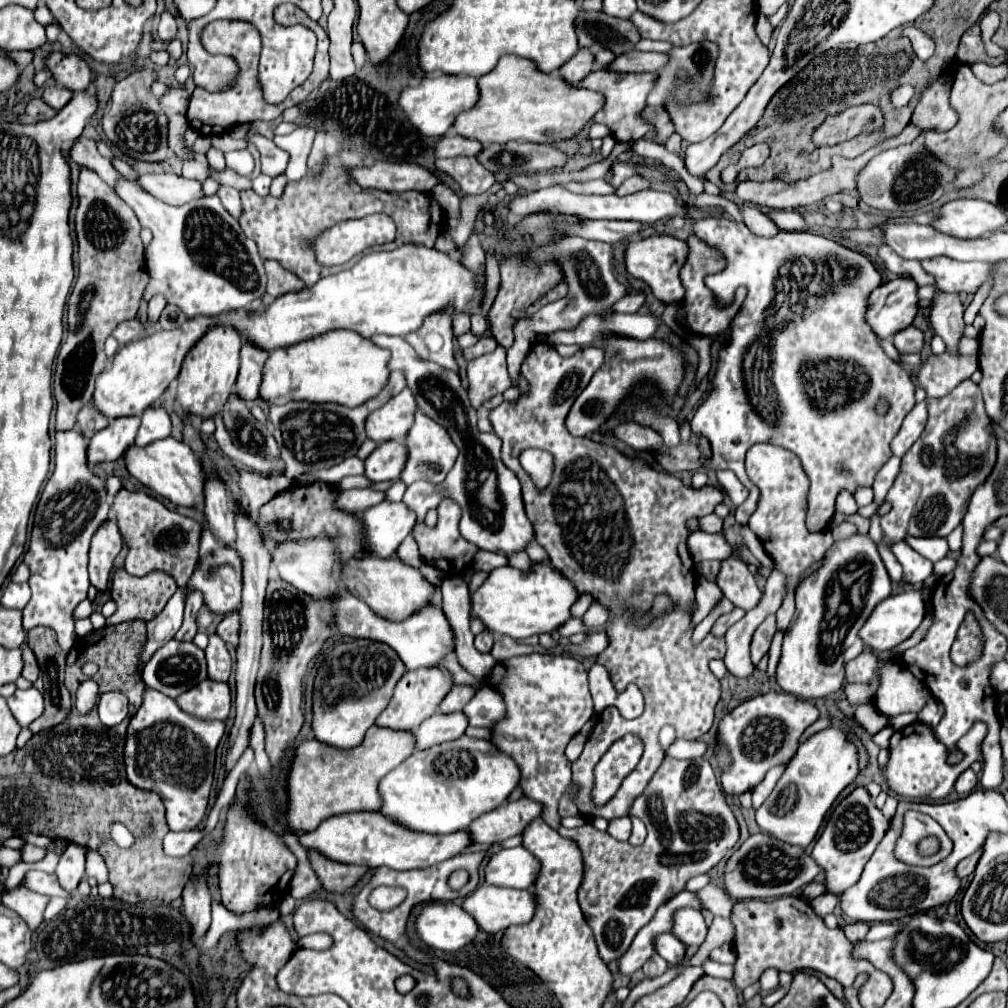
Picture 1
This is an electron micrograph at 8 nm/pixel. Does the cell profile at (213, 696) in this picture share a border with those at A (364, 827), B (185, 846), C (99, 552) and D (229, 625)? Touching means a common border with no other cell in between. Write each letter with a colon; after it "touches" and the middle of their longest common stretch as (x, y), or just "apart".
A: apart
B: apart
C: apart
D: apart

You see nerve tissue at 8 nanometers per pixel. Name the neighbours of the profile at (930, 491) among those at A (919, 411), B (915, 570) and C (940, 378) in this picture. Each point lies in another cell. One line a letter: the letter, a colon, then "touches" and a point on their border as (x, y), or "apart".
A: touches (922, 430)
B: touches (897, 559)
C: touches (948, 392)

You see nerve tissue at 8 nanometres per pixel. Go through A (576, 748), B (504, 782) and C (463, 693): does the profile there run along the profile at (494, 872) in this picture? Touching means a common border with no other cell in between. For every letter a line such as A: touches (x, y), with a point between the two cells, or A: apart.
A: apart
B: apart
C: apart

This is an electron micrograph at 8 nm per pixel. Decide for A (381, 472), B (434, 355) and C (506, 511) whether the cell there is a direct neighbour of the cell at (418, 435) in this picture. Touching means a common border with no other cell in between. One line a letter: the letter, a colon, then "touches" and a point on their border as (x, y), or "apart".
A: touches (406, 460)
B: apart
C: touches (450, 439)

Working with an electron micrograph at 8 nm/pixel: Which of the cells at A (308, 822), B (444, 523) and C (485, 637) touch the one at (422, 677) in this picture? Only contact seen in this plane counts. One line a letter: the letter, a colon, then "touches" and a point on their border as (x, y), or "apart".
A: touches (393, 729)
B: apart
C: apart

